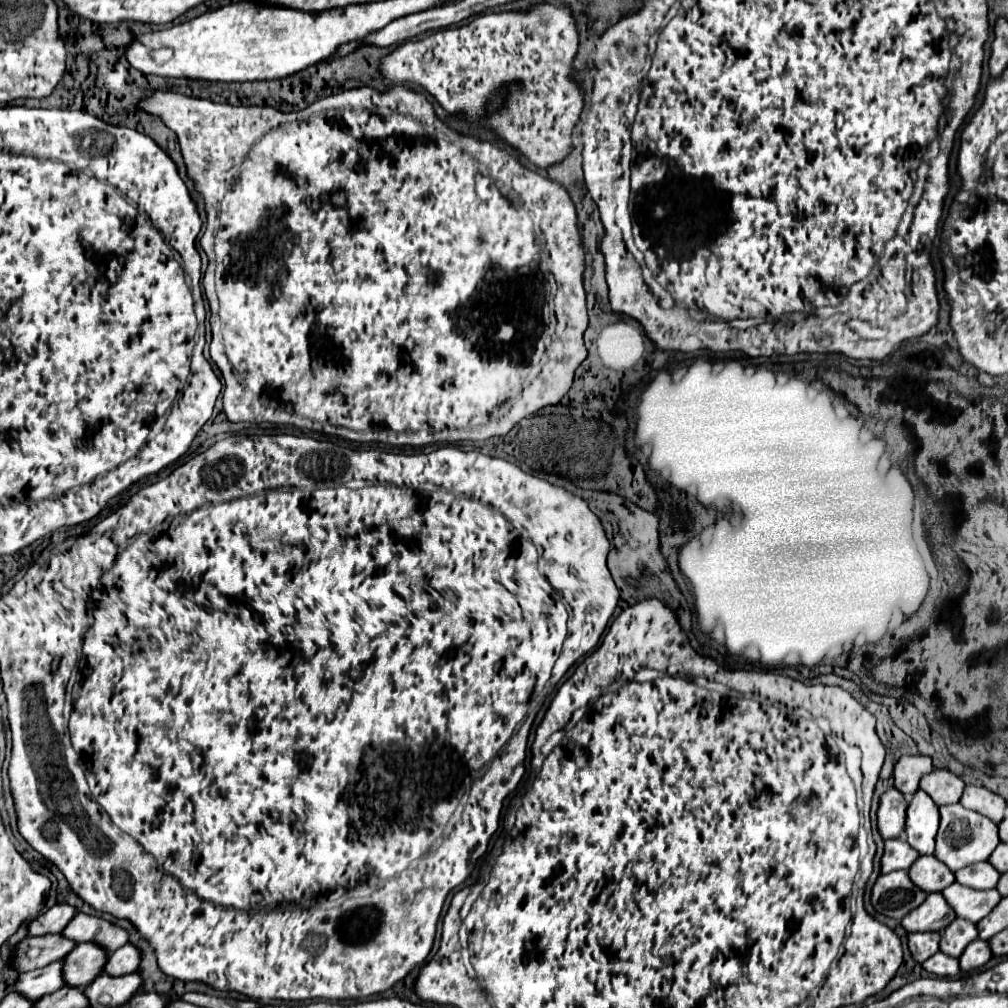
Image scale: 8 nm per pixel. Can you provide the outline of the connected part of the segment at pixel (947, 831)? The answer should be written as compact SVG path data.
M957 803L939 807L939 813L941 813L941 825L935 837L935 857L943 861L953 873L967 865L987 861L993 849L999 845L997 825L991 819L979 815L977 811L969 811Z

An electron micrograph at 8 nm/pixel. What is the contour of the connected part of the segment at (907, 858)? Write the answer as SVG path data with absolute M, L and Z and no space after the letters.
M895 837L885 841L885 853L881 857L881 873L897 871L897 869L909 869L919 853L907 843L905 837Z

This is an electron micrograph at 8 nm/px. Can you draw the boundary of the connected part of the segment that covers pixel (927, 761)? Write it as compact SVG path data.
M911 755L911 757L901 757L895 763L893 769L893 779L895 779L895 789L899 789L903 795L913 795L919 789L919 779L933 769L931 757L927 755Z

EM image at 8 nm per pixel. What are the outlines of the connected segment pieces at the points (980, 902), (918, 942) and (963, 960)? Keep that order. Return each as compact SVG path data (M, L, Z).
M953 883L947 889L943 889L943 897L957 917L967 919L971 923L979 923L1001 901L1001 895L995 889L975 891L959 883Z
M909 933L909 951L917 963L923 963L939 951L939 933Z
M975 939L971 941L971 945L967 945L967 949L961 953L959 957L959 967L961 971L973 971L981 965L985 965L991 959L991 949L987 941Z

